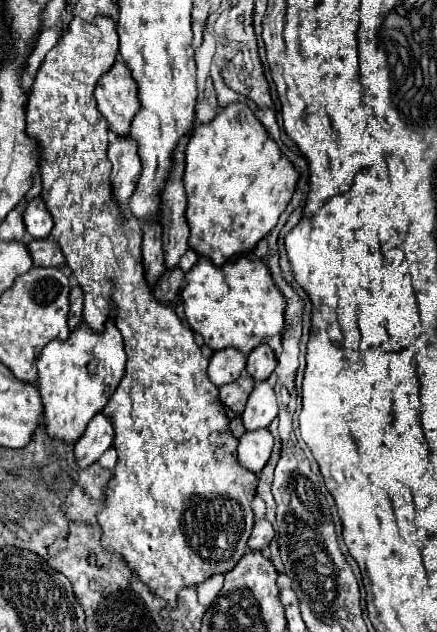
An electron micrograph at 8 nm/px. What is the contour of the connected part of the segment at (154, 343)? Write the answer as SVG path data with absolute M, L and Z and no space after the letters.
M73 17L73 21L69 23L69 29L61 35L61 39L57 41L57 45L47 53L43 65L39 67L33 87L29 91L29 103L27 103L27 135L31 135L31 139L37 141L39 145L39 171L41 171L41 181L43 181L43 189L41 189L41 199L47 203L47 209L53 215L53 229L51 235L55 237L55 241L59 243L63 255L65 255L65 263L71 269L73 277L77 279L79 287L83 289L85 295L85 305L83 305L83 323L87 323L87 327L91 327L95 333L103 333L105 323L109 319L111 307L115 307L115 323L117 329L123 335L123 343L125 343L125 353L127 353L127 367L125 367L125 377L119 383L117 391L113 393L113 397L109 399L109 403L103 409L103 415L111 419L113 423L113 447L117 451L117 465L113 471L113 477L109 479L109 483L103 489L103 509L99 511L97 519L99 525L103 529L103 537L101 537L101 545L105 545L111 551L117 551L125 557L125 561L129 563L131 569L137 571L139 579L143 579L143 583L149 585L149 589L159 595L161 599L165 599L171 607L175 607L177 601L177 593L183 587L189 585L197 585L201 583L205 577L213 575L213 573L227 573L231 571L231 567L235 567L235 563L245 555L245 547L247 547L247 539L251 535L253 529L253 511L251 511L251 501L255 497L255 481L257 475L253 475L251 471L245 471L239 463L237 463L237 439L233 439L231 431L229 431L229 417L225 413L225 407L219 401L219 389L209 381L207 377L207 359L201 355L199 345L195 343L195 335L193 331L177 317L173 305L167 303L159 303L153 293L151 287L145 281L145 267L143 267L143 259L141 259L141 227L143 223L127 209L121 207L119 203L115 203L113 199L113 187L109 181L111 175L111 167L109 161L105 161L105 145L109 143L109 129L107 129L107 121L103 119L103 115L97 111L97 101L93 97L97 79L107 73L107 69L113 67L115 63L115 55L119 51L119 39L117 39L117 31L115 31L115 21L109 17L97 17L91 23L85 23L77 17Z

